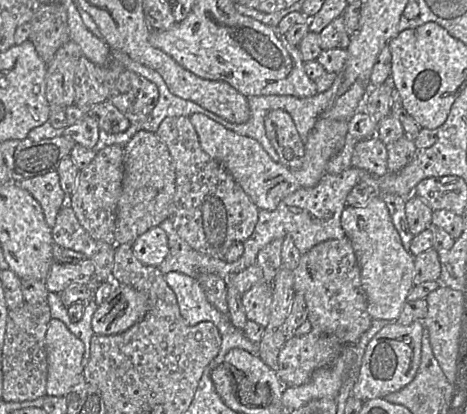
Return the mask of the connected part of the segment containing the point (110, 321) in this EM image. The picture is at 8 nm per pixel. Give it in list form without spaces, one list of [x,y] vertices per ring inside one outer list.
[[[117,285],[92,316],[95,335],[120,334],[143,319],[149,309],[148,296],[127,285]]]

